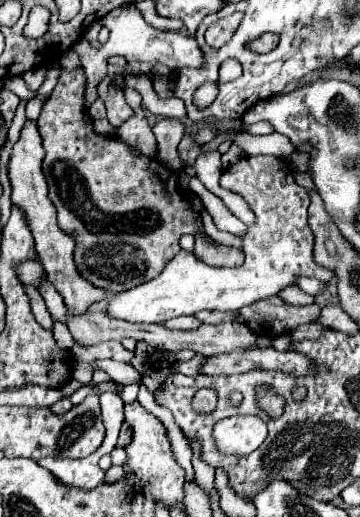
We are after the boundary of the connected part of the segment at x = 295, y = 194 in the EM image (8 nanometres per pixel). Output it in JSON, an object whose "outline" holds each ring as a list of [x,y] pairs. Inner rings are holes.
{"outline":[[[247,155],[239,163],[231,165],[223,177],[221,187],[239,193],[257,217],[257,223],[241,237],[245,263],[237,269],[211,267],[187,251],[179,251],[177,257],[155,279],[115,293],[107,303],[107,317],[129,323],[165,323],[167,319],[193,315],[189,311],[217,309],[235,311],[253,301],[277,295],[287,285],[293,285],[299,275],[315,277],[327,283],[333,273],[313,261],[313,233],[307,223],[309,193],[295,183],[293,171],[281,157]]]}

